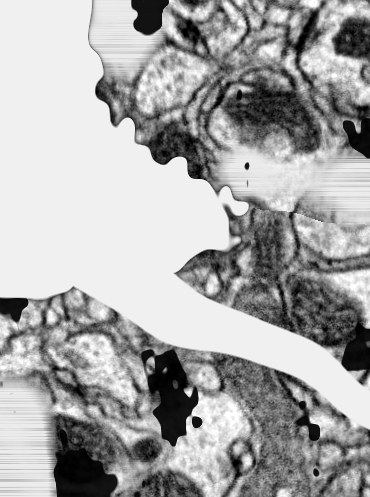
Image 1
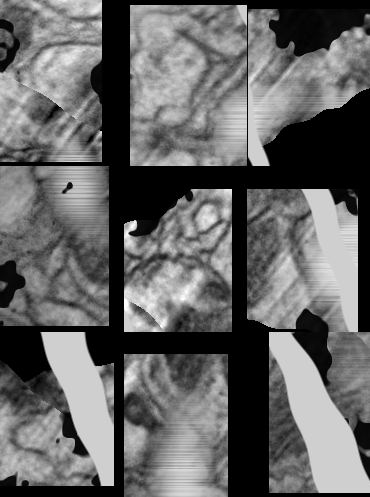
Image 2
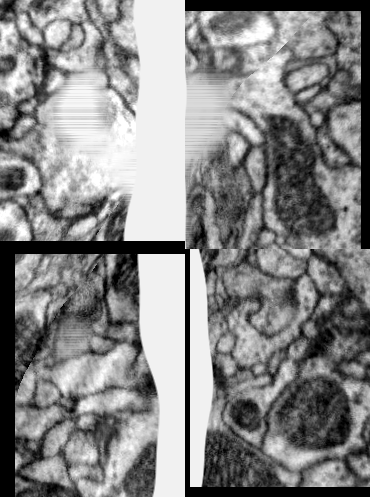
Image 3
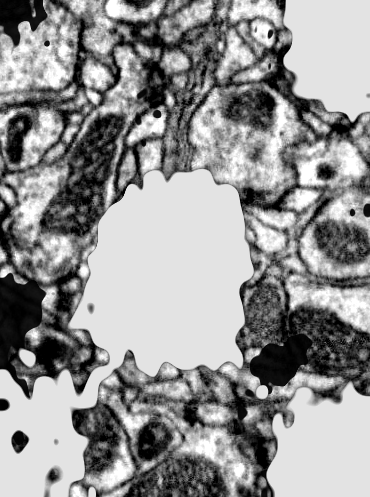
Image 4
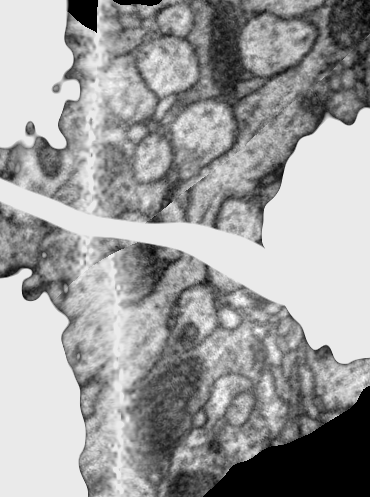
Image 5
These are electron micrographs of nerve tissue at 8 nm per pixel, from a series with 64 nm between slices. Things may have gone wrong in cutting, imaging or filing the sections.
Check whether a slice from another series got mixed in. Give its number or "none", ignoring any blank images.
5

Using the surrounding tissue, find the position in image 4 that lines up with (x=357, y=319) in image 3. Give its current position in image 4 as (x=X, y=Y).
(x=33, y=343)

